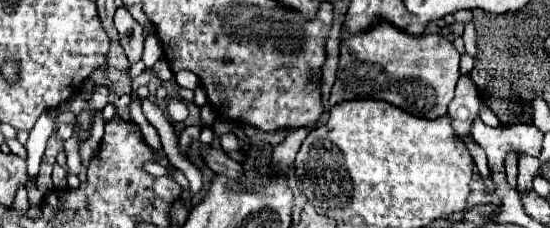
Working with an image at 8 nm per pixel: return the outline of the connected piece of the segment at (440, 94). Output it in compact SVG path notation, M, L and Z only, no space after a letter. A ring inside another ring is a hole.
M382 21L342 41L330 107L348 99L382 99L422 119L442 117L448 111L448 103L454 99L454 87L460 77L458 63L460 53L440 33L410 37Z

